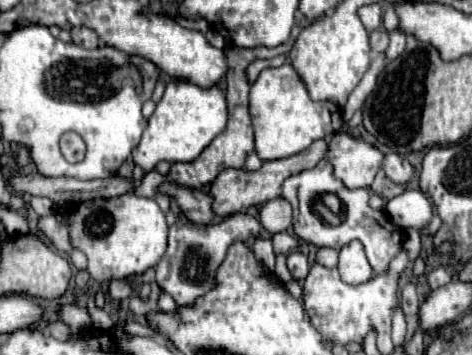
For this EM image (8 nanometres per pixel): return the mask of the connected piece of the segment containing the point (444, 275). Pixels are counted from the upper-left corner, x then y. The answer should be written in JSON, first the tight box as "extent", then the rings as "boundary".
{"extent":[427,266,451,288],"boundary":[[[443,266],[435,268],[435,270],[429,272],[429,276],[427,276],[429,288],[439,288],[439,286],[443,286],[443,284],[447,284],[447,282],[451,282],[451,274],[449,274]]]}

